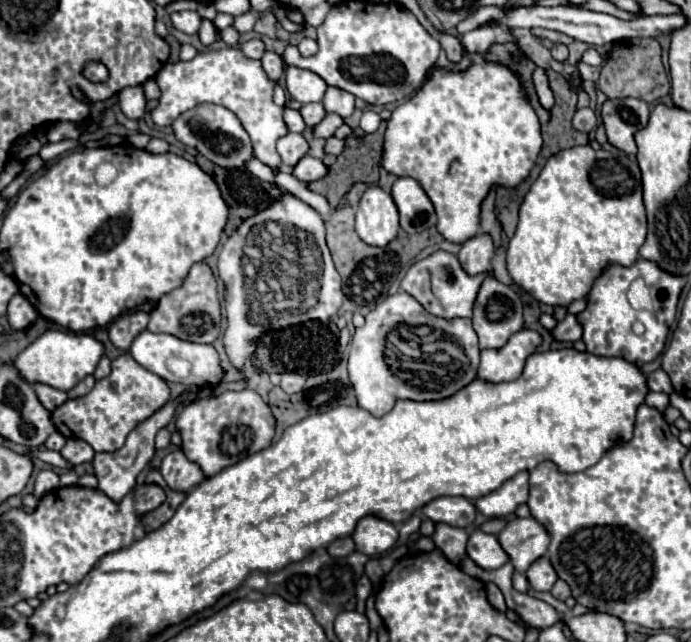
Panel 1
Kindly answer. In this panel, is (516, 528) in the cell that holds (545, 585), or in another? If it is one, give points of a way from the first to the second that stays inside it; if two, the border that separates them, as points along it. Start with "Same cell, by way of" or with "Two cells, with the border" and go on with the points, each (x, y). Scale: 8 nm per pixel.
Two cells, with the border (525, 574), (527, 572), (527, 569), (535, 561), (537, 561), (537, 559), (540, 559), (541, 557), (547, 555)

